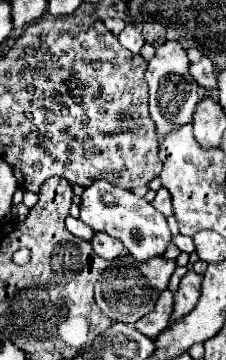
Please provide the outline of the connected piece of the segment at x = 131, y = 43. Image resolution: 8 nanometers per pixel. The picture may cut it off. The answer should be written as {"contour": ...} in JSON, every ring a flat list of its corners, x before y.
{"contour":[[128,23,128,25,124,27,124,31,118,35,118,41,120,41,122,47,126,47,126,49,132,51,132,53,138,53,138,51,142,49,142,45,144,45,144,39,142,39,138,27,132,25,132,23]]}

